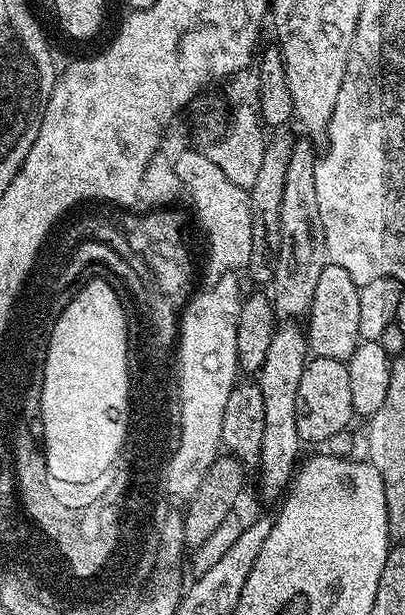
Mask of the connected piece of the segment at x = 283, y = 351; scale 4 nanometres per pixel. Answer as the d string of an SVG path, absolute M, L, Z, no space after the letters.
M292 321L277 326L274 337L270 341L270 349L266 349L266 361L262 361L262 369L258 373L262 402L266 408L266 429L262 433L262 449L258 464L260 495L264 499L279 500L289 490L294 479L294 472L302 459L302 456L300 457L302 444L296 420L296 402L298 401L298 381L302 381L302 373L310 358L310 352L307 334L296 327L299 326Z

